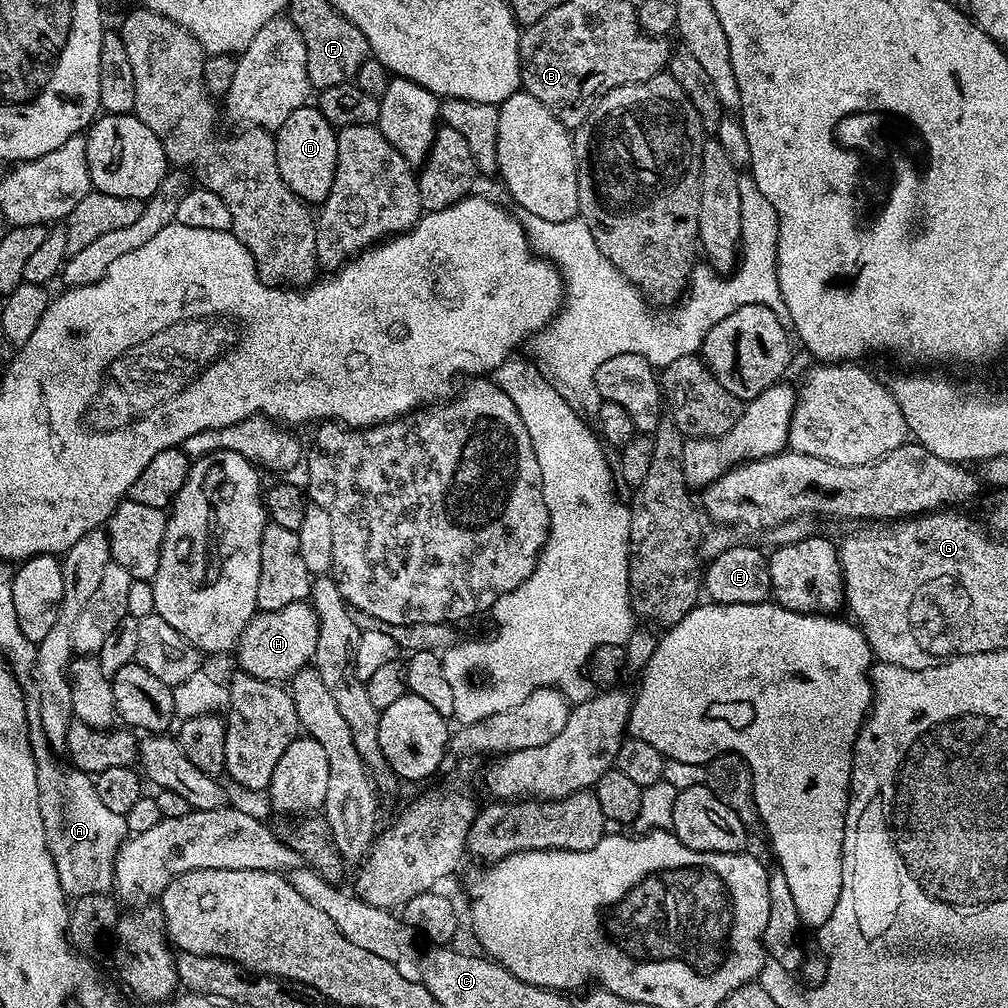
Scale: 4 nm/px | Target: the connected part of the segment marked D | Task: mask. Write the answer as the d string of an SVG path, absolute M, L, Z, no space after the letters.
M305 106L294 110L280 128L275 129L276 157L282 182L299 200L309 206L320 206L330 194L330 186L336 173L338 146L336 145L337 129L321 114L319 107Z

